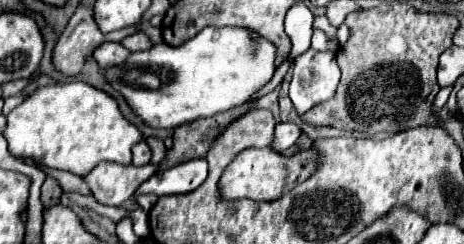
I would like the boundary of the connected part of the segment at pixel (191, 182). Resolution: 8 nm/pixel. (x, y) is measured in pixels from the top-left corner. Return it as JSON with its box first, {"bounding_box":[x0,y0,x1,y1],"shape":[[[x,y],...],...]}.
{"bounding_box":[135,159,205,197],"shape":[[[191,159],[151,177],[135,191],[135,197],[149,195],[149,193],[157,197],[189,193],[197,189],[203,181],[205,181],[205,159]]]}

